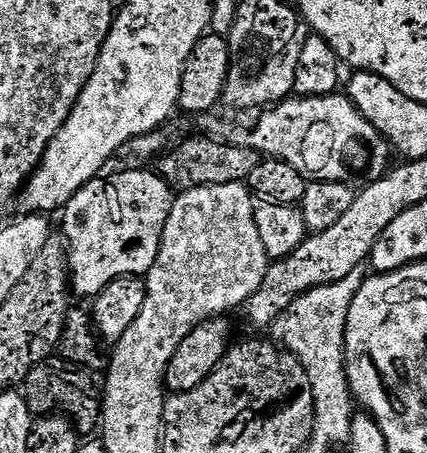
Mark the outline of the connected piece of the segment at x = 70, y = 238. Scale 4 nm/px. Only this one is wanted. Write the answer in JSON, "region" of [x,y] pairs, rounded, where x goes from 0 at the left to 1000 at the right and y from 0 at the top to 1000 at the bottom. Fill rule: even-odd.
{"region":[[[295,373],[260,391],[232,386],[157,442],[143,464],[145,506],[155,512],[150,539],[159,552],[159,583],[176,649],[220,660],[276,611],[340,607],[365,578],[375,554],[384,497],[393,490],[412,437],[410,419],[368,380],[342,373]]]}

